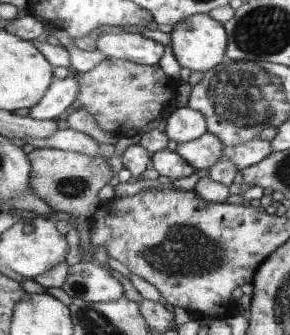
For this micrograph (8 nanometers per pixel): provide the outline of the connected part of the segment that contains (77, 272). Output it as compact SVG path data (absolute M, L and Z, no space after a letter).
M93 261L69 265L69 275L65 277L62 288L72 298L87 302L115 301L125 296L120 281Z

